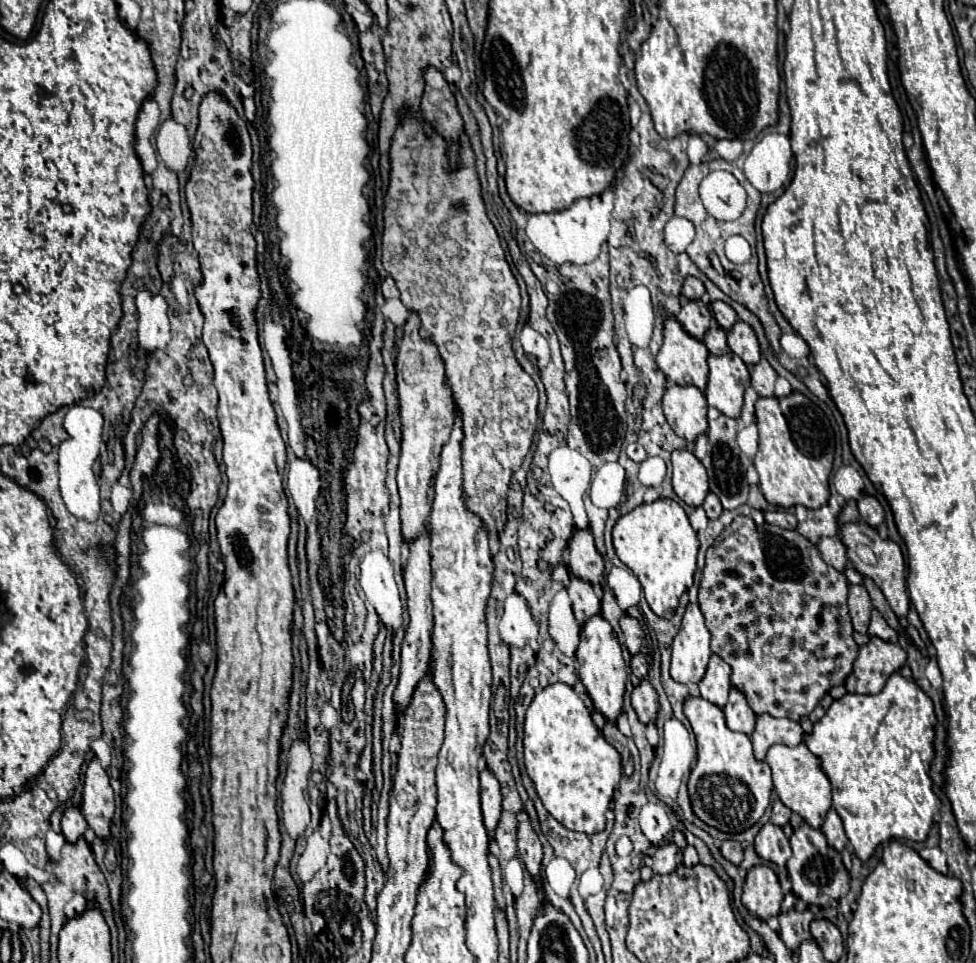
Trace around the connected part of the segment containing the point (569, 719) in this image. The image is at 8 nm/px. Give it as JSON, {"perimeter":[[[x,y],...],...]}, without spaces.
{"perimeter":[[[554,683],[534,695],[524,721],[524,763],[544,807],[566,829],[592,835],[606,827],[604,813],[622,777],[620,755],[606,743],[570,685]]]}

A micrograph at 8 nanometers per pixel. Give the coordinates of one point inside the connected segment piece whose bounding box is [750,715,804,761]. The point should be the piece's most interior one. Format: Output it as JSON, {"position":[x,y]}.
{"position":[769,730]}

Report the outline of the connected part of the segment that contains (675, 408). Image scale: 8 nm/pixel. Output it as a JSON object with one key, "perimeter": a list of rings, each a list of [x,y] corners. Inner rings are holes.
{"perimeter":[[[666,385],[666,393],[662,399],[664,415],[668,419],[668,425],[674,429],[674,433],[686,441],[694,441],[698,435],[704,435],[708,431],[706,421],[706,399],[700,389],[686,385]]]}

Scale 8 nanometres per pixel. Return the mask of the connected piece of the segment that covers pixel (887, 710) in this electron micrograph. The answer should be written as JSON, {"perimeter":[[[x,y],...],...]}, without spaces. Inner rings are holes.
{"perimeter":[[[894,673],[886,681],[886,687],[880,693],[876,693],[876,695],[854,695],[854,693],[848,693],[840,701],[834,701],[830,705],[830,709],[826,711],[826,715],[818,723],[814,723],[812,733],[804,735],[804,743],[822,761],[822,771],[826,773],[826,777],[832,783],[832,799],[834,799],[832,807],[842,817],[842,823],[844,823],[846,835],[850,839],[850,845],[854,847],[854,853],[856,853],[856,857],[860,861],[868,861],[872,857],[872,853],[876,851],[876,847],[886,843],[886,841],[890,841],[890,839],[908,839],[908,841],[918,841],[918,843],[922,843],[926,839],[926,835],[928,835],[928,831],[932,827],[934,815],[940,809],[940,799],[932,791],[932,779],[928,777],[928,769],[930,769],[930,763],[932,763],[932,757],[934,757],[934,747],[932,747],[934,723],[936,723],[936,715],[934,715],[934,707],[932,707],[932,701],[928,699],[928,695],[924,695],[924,691],[912,679],[904,679],[902,675]]]}

